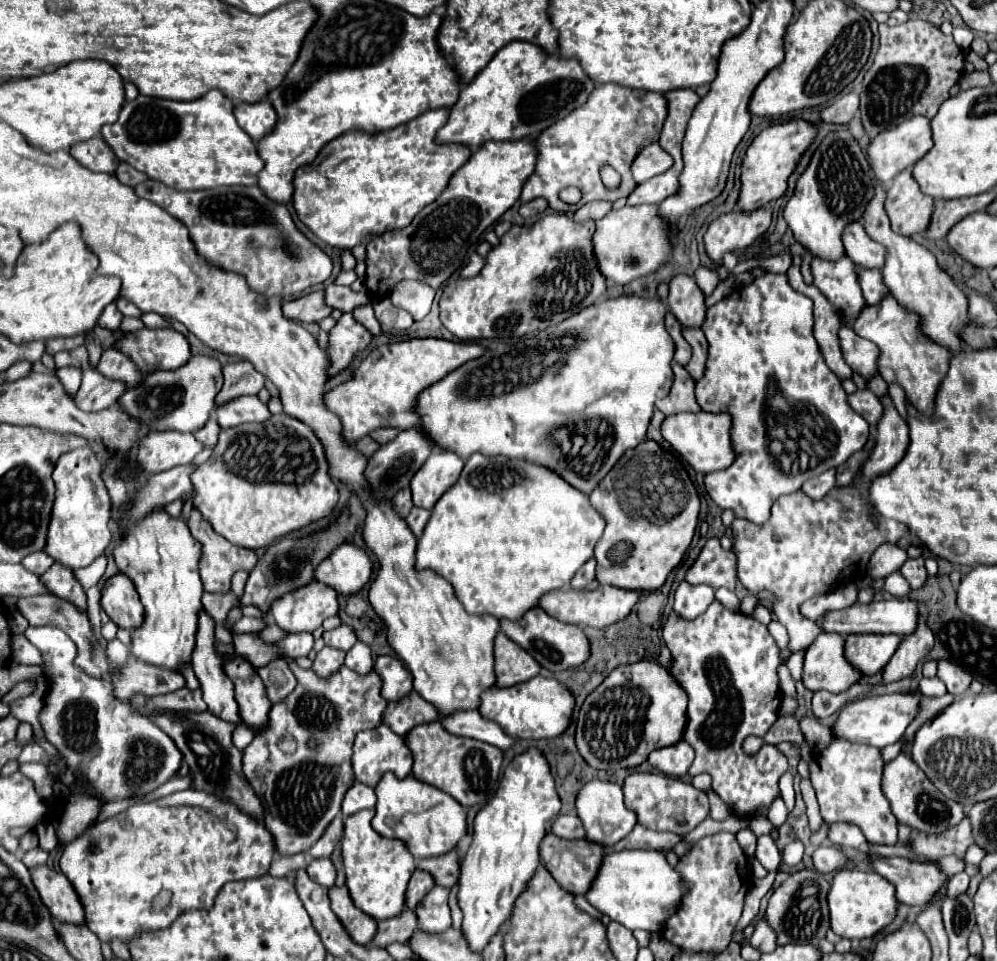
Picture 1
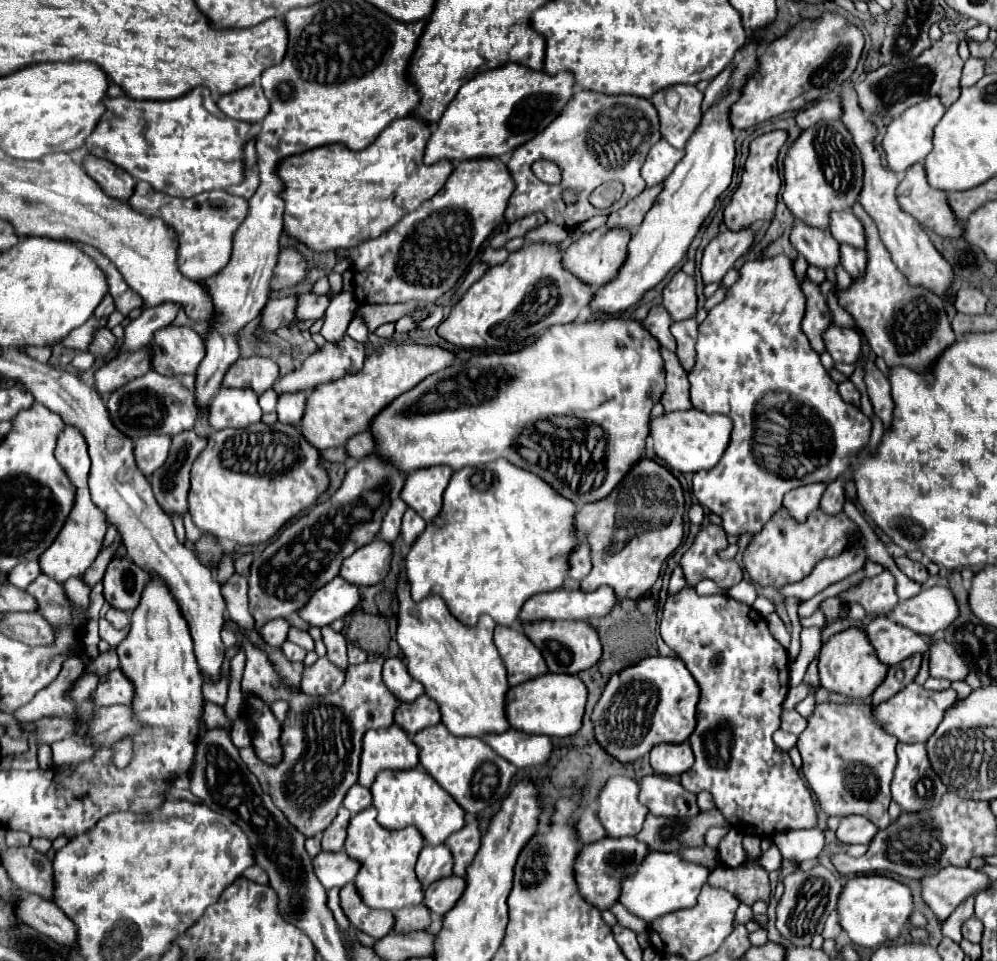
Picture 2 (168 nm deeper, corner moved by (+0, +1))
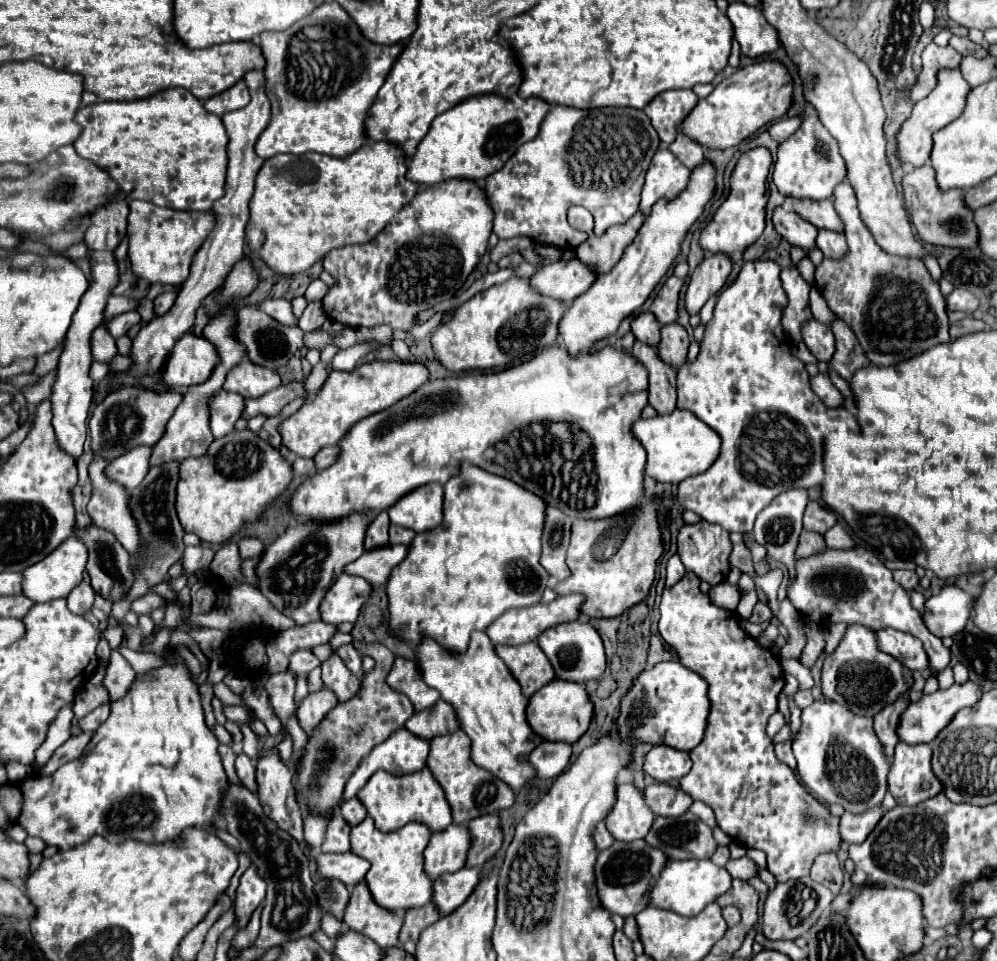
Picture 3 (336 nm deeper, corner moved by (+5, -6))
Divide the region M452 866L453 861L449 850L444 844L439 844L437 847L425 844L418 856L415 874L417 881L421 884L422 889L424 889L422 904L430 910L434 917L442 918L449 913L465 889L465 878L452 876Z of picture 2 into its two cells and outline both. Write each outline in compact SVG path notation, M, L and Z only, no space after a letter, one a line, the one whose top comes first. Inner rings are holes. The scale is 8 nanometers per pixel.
M444 844L437 847L424 845L415 866L417 881L422 889L427 889L432 882L452 875L453 861Z
M450 875L441 878L424 889L422 904L430 910L432 916L442 918L455 906L464 889L464 877Z

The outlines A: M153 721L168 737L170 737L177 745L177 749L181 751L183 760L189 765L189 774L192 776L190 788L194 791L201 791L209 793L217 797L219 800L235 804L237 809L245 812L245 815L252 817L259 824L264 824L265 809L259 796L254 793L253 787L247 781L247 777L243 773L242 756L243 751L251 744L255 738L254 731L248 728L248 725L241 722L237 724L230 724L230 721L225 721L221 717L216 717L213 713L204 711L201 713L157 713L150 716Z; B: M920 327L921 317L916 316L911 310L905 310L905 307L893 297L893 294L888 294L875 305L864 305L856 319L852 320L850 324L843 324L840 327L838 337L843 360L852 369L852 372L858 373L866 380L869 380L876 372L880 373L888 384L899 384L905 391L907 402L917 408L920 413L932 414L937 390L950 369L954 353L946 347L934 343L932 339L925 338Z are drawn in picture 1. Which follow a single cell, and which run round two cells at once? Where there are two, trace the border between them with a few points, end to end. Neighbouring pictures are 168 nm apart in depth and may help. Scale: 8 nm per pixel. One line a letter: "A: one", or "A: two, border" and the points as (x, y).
A: two, border (238, 726), (231, 733), (231, 740), (242, 752)
B: two, border (850, 323), (861, 337), (867, 338), (877, 347), (878, 371)

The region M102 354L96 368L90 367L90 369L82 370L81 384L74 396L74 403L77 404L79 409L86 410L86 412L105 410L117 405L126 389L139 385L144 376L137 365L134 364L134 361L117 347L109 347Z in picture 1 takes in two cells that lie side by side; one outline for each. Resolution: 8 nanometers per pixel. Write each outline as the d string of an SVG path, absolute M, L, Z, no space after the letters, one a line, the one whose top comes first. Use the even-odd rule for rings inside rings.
M109 347L102 354L101 360L96 366L98 373L102 373L103 376L114 379L114 381L123 381L127 389L141 383L144 374L137 368L134 361L117 347Z
M96 368L82 370L82 380L74 403L86 412L105 410L117 405L127 387L123 381L114 381L98 373Z

